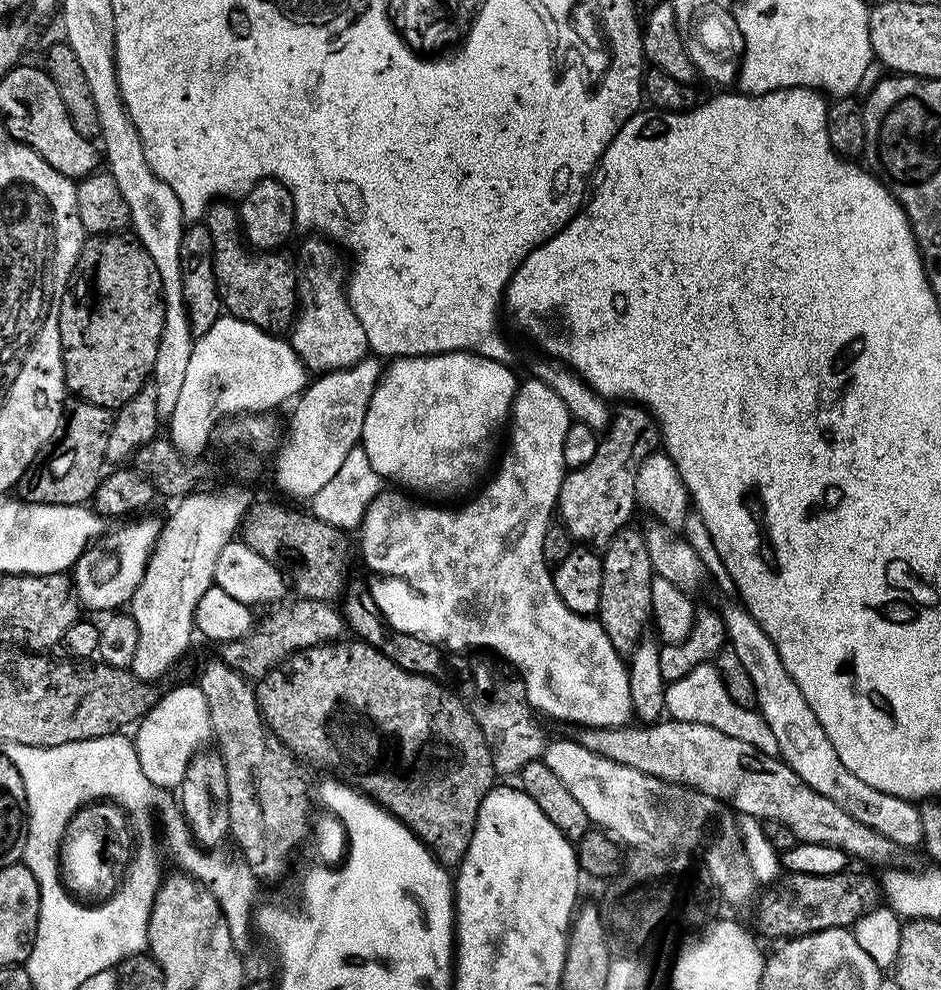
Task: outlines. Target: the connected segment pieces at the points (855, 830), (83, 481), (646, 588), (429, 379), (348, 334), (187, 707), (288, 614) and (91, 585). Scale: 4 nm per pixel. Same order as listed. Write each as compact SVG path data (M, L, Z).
M666 718L650 725L627 724L623 728L569 724L564 731L566 731L564 734L567 739L578 742L591 753L598 753L600 757L610 758L611 761L630 766L632 769L640 770L652 777L662 778L664 781L694 788L700 793L708 794L715 800L724 802L739 815L750 815L761 821L782 822L784 825L790 826L799 843L838 846L849 858L857 856L860 860L869 860L870 863L882 864L881 866L891 865L893 862L899 861L896 859L902 856L902 849L894 842L890 842L890 838L886 838L886 834L878 834L878 830L870 830L870 826L858 822L858 818L850 818L850 814L846 814L840 806L835 806L830 799L818 794L817 791L810 790L810 786L779 757L763 754L757 747L724 734L714 726Z
M68 398L64 402L64 417L60 419L60 431L52 443L36 458L36 463L24 473L18 492L30 504L82 504L87 505L98 490L106 472L107 438L112 426L113 413L102 406L94 406L79 398Z
M635 526L623 528L612 536L602 552L602 586L598 619L606 630L614 650L621 654L631 654L635 650L641 637L645 635L644 627L649 627L652 618L650 586L654 573L644 535L645 533Z
M467 351L401 356L383 369L380 383L370 398L360 438L371 466L385 481L393 480L396 483L393 485L413 493L445 492L448 496L455 492L471 493L481 483L480 475L487 470L488 463L489 468L493 463L492 448L484 443L500 427L505 427L512 411L512 400L516 397L518 379L509 365Z
M316 234L307 238L300 244L300 257L294 260L299 304L290 343L309 373L325 374L354 366L369 355L370 349L366 330L362 330L362 322L358 322L358 314L348 301L345 257L333 241Z
M199 683L180 684L161 695L145 716L135 725L134 743L136 757L142 774L146 774L149 784L160 788L179 789L191 760L213 739L210 722L210 706L206 694L202 694Z
M292 598L289 604L281 603L264 621L257 623L247 636L229 640L218 652L219 659L240 672L249 681L258 682L271 670L284 663L295 652L313 648L319 644L336 642L345 635L344 617L329 601Z
M148 520L140 528L132 528L128 522L121 528L105 531L103 535L92 541L88 549L76 560L74 573L74 596L88 608L96 612L107 613L109 610L120 610L131 601L134 590L138 590L138 582L142 582L142 574L146 574L148 560L160 537L161 521Z

